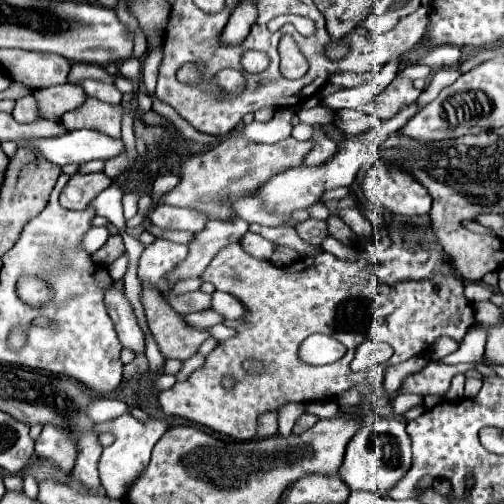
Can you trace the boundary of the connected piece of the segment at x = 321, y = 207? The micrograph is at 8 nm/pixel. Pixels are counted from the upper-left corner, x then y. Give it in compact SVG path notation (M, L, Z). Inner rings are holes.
M322 201L310 205L310 207L308 207L308 213L310 213L310 217L314 217L314 219L322 219L322 221L326 221L326 219L330 217L330 211L328 211L328 207L326 207Z

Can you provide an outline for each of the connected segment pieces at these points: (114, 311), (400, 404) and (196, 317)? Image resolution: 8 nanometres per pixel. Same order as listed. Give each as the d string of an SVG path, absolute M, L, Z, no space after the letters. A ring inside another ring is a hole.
M112 285L104 295L104 303L110 319L114 321L122 347L130 349L134 355L144 355L144 333L136 323L136 317L126 295Z
M400 393L398 397L394 397L394 411L396 415L404 415L406 411L414 409L414 407L420 407L422 405L422 395L404 395Z
M204 309L204 311L198 311L198 313L190 313L184 319L186 319L188 325L192 325L196 329L210 329L210 327L224 321L224 317L214 309Z

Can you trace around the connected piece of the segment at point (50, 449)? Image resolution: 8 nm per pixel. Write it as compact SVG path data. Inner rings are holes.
M46 423L36 441L36 455L52 459L64 473L70 473L76 457L76 437Z

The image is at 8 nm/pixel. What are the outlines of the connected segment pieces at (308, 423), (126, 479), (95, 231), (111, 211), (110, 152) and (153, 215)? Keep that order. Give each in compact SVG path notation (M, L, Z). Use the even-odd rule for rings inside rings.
M304 413L298 421L296 421L296 425L294 425L294 429L292 429L292 433L294 435L300 435L300 433L304 433L304 431L308 431L312 425L316 425L316 421L318 421L318 417L316 415L310 415L310 413Z
M124 413L122 417L116 417L112 421L106 423L96 423L94 431L98 433L112 433L114 435L114 443L108 447L107 455L102 453L98 471L101 484L106 489L110 499L122 499L126 493L126 487L146 469L148 461L150 461L150 453L152 447L156 445L156 441L168 431L168 421L166 419L148 419L148 421L138 421L129 413Z
M92 227L92 229L84 235L82 245L84 245L90 253L96 253L96 251L108 241L108 237L110 237L110 231L108 231L106 227Z
M112 183L108 189L104 189L92 203L90 207L96 209L96 215L106 217L112 225L116 225L120 231L126 227L126 219L122 215L122 195L124 189L120 183Z
M78 129L60 137L30 139L38 155L44 155L54 165L86 163L94 159L112 159L124 153L124 141L102 135L94 129Z
M148 192L142 193L138 205L140 205L138 207L140 213L148 213L148 217L152 219L152 225L166 229L166 231L180 229L180 231L198 233L210 221L210 217L206 213L186 209L186 207L172 207L172 205L164 205L164 203L152 207L152 198Z

